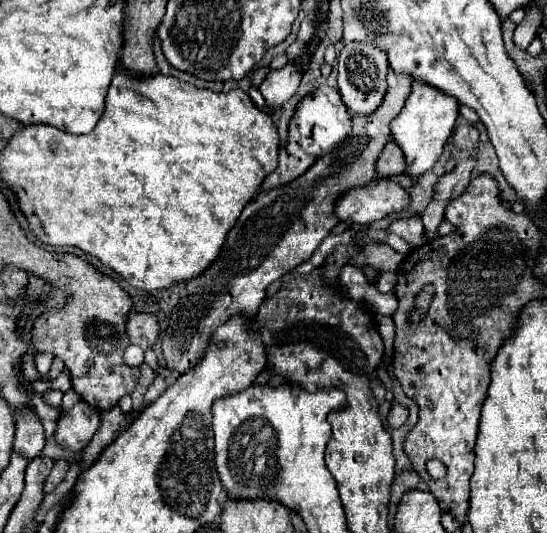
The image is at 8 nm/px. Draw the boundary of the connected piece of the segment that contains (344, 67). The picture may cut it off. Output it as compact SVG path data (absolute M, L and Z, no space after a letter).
M347 43L341 49L339 63L337 63L337 81L339 81L339 93L343 97L343 103L349 107L351 113L363 113L369 115L373 113L387 91L387 59L385 51L379 47L373 47L371 43Z

